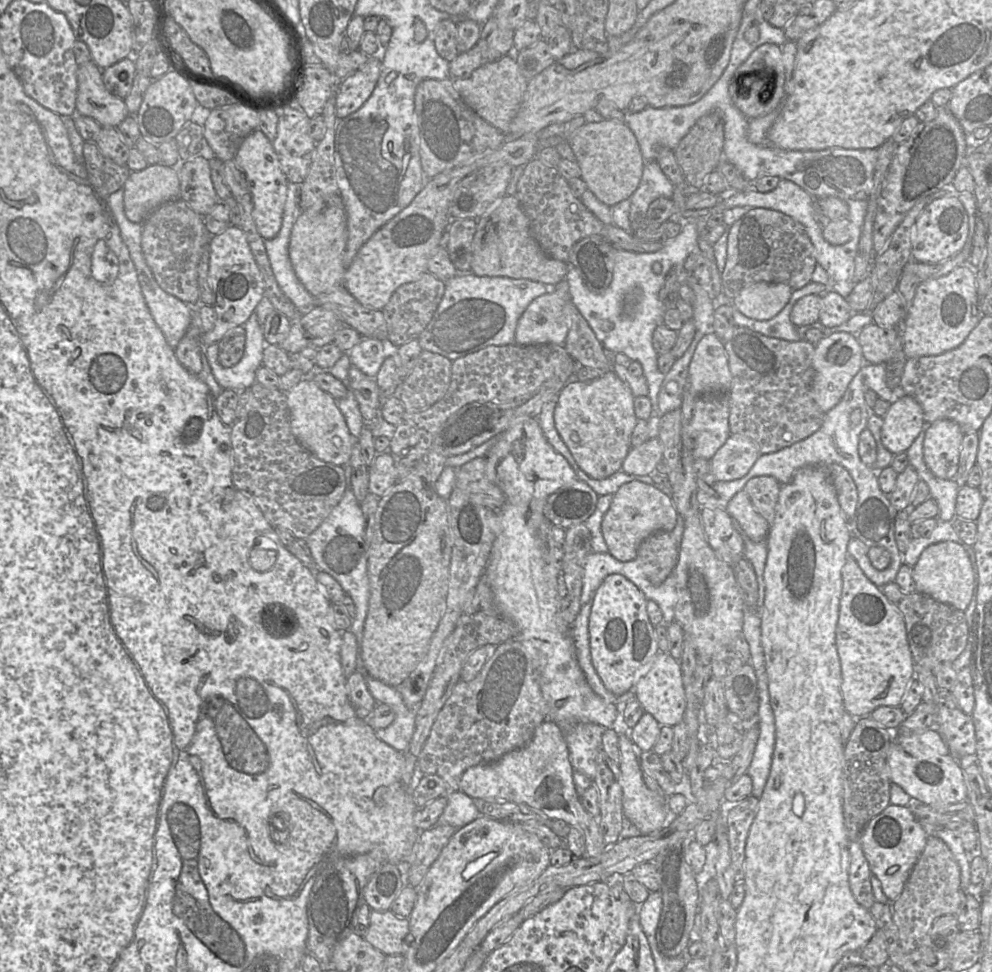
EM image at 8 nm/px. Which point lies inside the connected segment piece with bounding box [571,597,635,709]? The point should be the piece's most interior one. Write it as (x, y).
(580, 628)

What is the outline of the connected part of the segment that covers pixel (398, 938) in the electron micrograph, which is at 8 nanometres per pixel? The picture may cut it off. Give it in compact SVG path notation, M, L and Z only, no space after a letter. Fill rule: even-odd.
M390 910L371 911L370 926L364 939L384 955L405 956L409 934L409 918L399 917Z

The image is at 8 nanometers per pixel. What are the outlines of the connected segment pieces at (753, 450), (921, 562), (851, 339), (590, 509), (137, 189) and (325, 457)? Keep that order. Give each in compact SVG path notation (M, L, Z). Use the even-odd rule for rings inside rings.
M731 434L711 459L711 473L718 481L743 478L761 455L756 443L747 436Z
M942 541L927 547L913 567L916 591L965 611L974 588L974 572L967 551L954 541Z
M833 333L825 336L816 344L813 356L814 379L811 393L812 398L824 413L829 412L840 402L850 382L864 364L862 348L854 334Z
M577 479L547 498L544 515L551 524L566 530L585 522L594 513L598 497L587 483Z
M163 164L149 165L140 170L132 171L124 183L124 212L126 217L135 223L142 223L148 214L169 200L180 198L180 181L177 167Z
M301 380L286 392L289 422L293 435L299 443L318 459L338 466L349 464L354 440L346 425L336 400L321 390L313 380Z

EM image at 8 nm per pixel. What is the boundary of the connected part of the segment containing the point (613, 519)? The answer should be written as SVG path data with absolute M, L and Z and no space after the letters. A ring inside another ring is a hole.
M635 480L623 484L614 494L602 520L602 533L609 553L617 560L627 562L637 557L640 544L648 536L658 531L672 532L677 518L678 512L671 497Z

